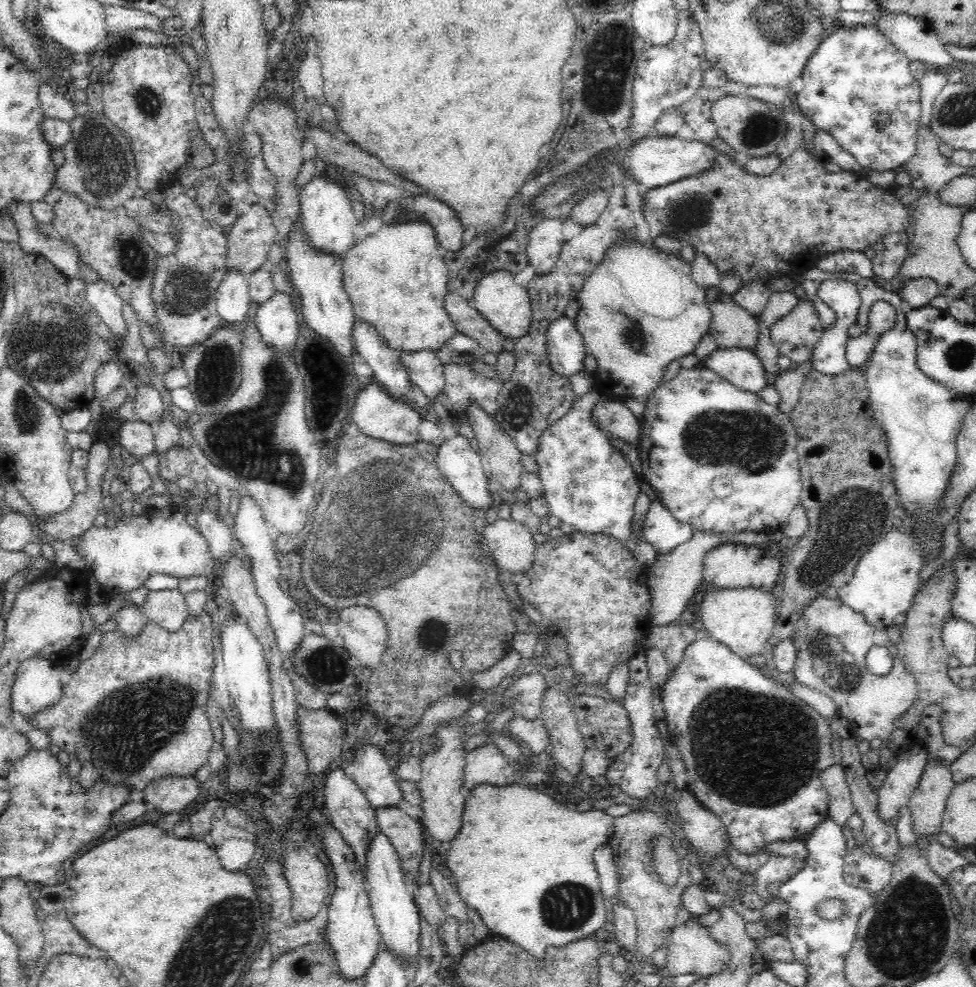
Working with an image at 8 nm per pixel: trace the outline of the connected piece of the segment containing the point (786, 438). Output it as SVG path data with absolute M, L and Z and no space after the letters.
M704 366L691 369L680 369L672 379L662 384L649 396L642 416L641 433L638 443L640 450L641 480L648 483L658 493L658 500L671 510L671 514L684 524L690 524L693 530L699 532L712 532L713 534L738 534L738 532L754 532L771 534L780 531L787 522L794 508L801 504L801 471L796 442L798 442L797 428L791 423L790 416L780 411L778 405L764 402L760 395L752 391L744 391L732 385L728 379L714 373Z

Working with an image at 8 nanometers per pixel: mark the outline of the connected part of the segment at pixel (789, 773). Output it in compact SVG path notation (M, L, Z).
M705 635L700 636L684 651L680 664L671 672L668 680L660 687L660 700L664 705L664 721L671 734L672 744L678 749L680 758L686 767L687 788L699 804L706 808L722 822L726 832L730 835L731 844L742 854L754 854L770 842L802 841L812 830L829 818L828 793L820 780L821 772L836 763L838 752L831 735L830 725L824 721L817 711L794 695L790 688L776 680L769 679L750 663L732 652L726 644Z

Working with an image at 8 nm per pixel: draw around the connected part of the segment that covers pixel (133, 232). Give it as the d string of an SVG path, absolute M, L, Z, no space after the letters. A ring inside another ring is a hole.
M52 186L48 194L44 194L44 201L54 209L54 218L50 222L56 228L54 235L60 239L70 239L76 245L79 260L90 264L99 274L100 280L109 282L118 296L132 306L138 322L148 323L153 332L157 318L150 291L158 256L156 251L139 237L139 224L126 214L123 206L116 206L114 210L93 208L82 202L79 196L64 192L56 186Z

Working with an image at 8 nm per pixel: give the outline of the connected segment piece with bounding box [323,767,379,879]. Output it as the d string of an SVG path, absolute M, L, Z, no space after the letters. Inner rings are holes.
M340 767L325 773L324 780L324 810L331 825L342 835L345 843L352 849L359 869L366 877L366 852L370 842L378 832L375 809L370 806L360 787Z

